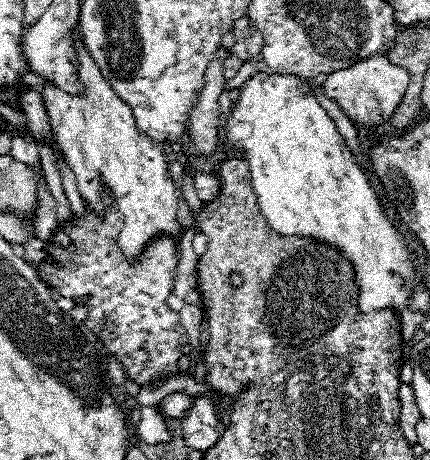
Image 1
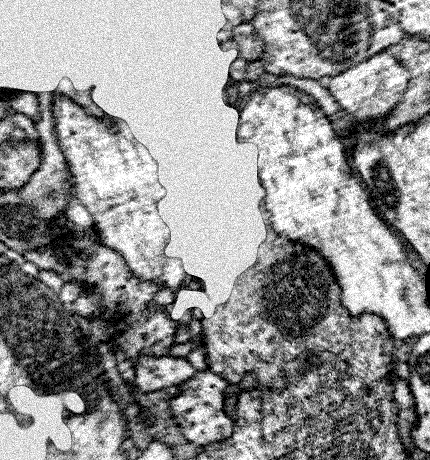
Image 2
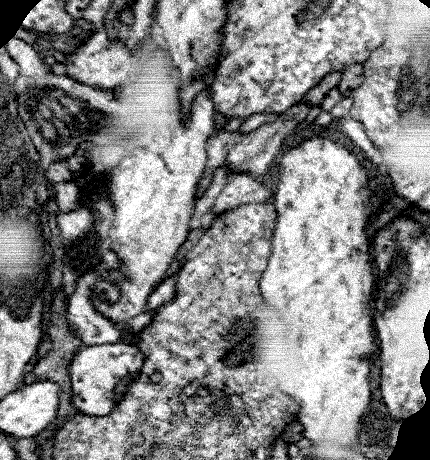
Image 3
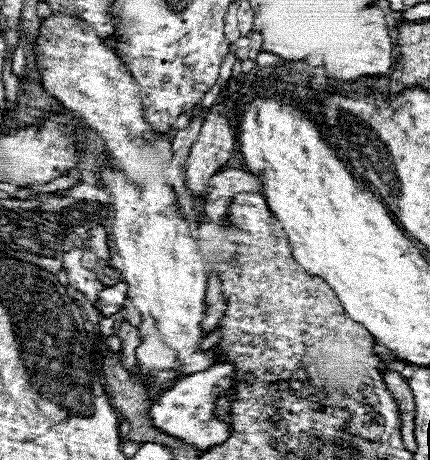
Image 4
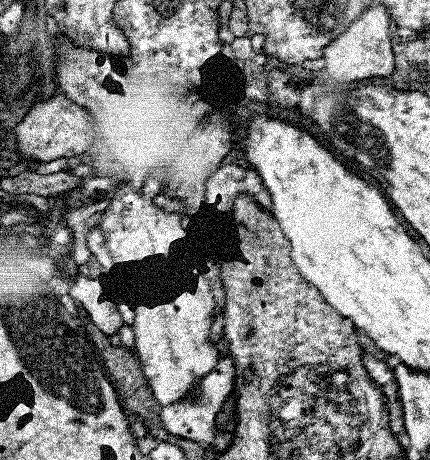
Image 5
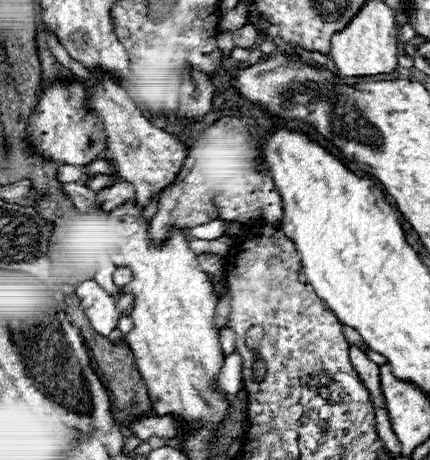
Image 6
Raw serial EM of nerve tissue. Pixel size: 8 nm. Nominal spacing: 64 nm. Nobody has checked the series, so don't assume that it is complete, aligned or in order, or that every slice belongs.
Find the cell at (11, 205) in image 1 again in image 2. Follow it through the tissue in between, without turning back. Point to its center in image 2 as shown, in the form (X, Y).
(9, 167)

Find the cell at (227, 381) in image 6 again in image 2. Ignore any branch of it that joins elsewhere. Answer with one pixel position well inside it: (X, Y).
(200, 411)

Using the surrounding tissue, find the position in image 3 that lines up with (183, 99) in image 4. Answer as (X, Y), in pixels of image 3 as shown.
(255, 99)

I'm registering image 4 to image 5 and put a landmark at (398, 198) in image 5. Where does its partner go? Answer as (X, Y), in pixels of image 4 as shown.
(400, 210)

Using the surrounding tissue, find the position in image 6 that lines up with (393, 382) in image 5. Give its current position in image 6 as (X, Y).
(383, 382)

